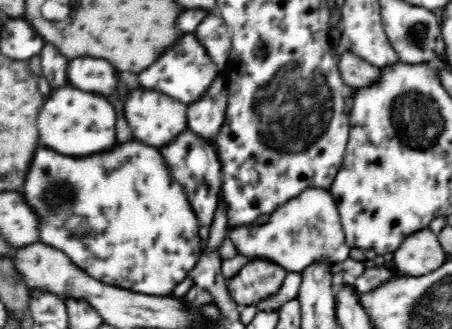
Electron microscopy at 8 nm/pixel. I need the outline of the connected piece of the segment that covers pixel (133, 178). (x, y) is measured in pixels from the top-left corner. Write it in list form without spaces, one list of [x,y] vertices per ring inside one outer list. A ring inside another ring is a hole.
[[[136,140],[88,158],[72,158],[47,147],[38,148],[26,176],[24,196],[40,216],[39,242],[64,252],[77,268],[114,288],[171,297],[172,290],[187,278],[203,254],[200,242],[204,234],[198,230],[188,195],[171,175],[159,149]]]

